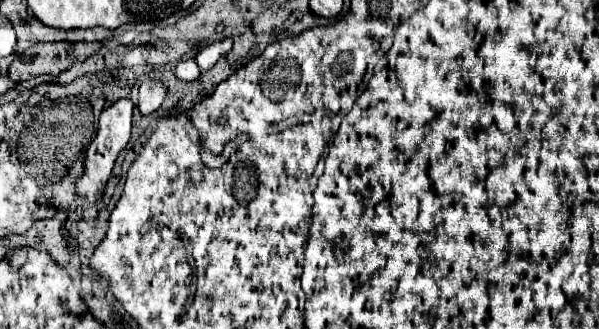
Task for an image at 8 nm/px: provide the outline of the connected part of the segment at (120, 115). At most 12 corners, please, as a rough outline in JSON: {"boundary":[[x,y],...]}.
{"boundary":[[132,102],[102,110],[76,178],[76,196],[96,204],[130,140]]}

